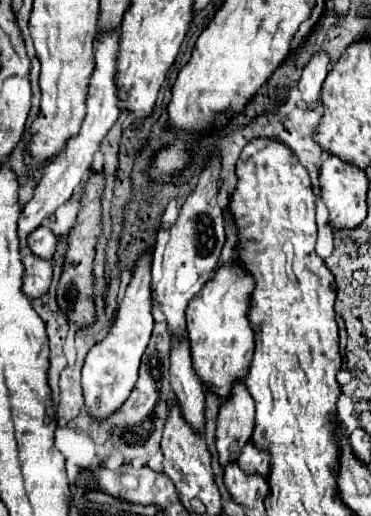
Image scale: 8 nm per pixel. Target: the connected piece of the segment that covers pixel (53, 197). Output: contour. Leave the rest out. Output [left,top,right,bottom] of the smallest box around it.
[18,30,120,248]

